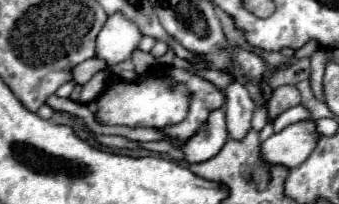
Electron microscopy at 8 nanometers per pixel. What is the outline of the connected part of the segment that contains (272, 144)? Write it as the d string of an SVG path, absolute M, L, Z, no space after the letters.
M313 119L299 121L285 127L281 133L273 133L267 141L263 141L261 153L267 163L299 167L315 149L319 137L321 133L317 131Z

